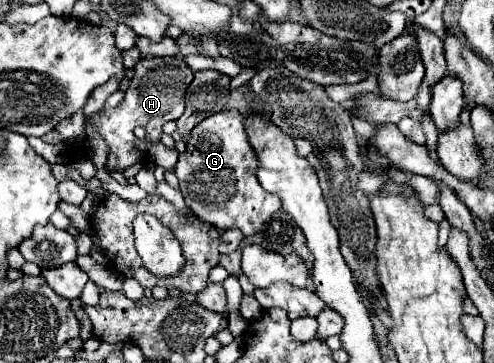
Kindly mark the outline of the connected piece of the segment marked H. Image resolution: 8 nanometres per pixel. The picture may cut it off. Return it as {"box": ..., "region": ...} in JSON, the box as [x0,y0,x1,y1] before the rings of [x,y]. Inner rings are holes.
{"box":[92,57,192,171],"region":[[[142,57],[134,65],[134,77],[130,79],[130,87],[126,89],[126,95],[122,103],[116,109],[100,111],[92,117],[92,125],[102,135],[106,145],[110,147],[108,163],[106,167],[124,171],[126,167],[140,163],[146,159],[146,143],[160,141],[162,125],[166,121],[176,121],[184,111],[184,95],[188,85],[192,83],[192,69],[184,63],[184,59],[178,57]],[[142,125],[148,133],[148,141],[142,141],[134,135],[134,127]]]}

